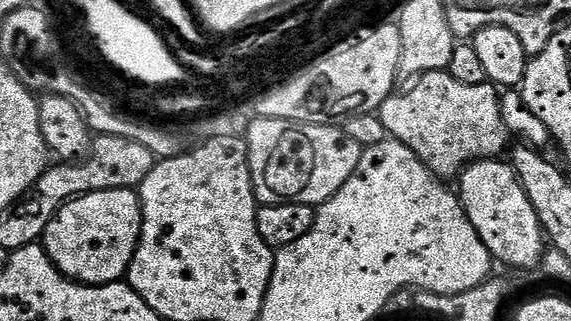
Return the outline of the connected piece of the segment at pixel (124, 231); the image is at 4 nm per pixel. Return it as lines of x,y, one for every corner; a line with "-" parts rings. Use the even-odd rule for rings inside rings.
136,189
101,190
63,205
58,216
49,222
41,243
59,273
70,280
78,284
113,284
126,277
142,225
143,207

